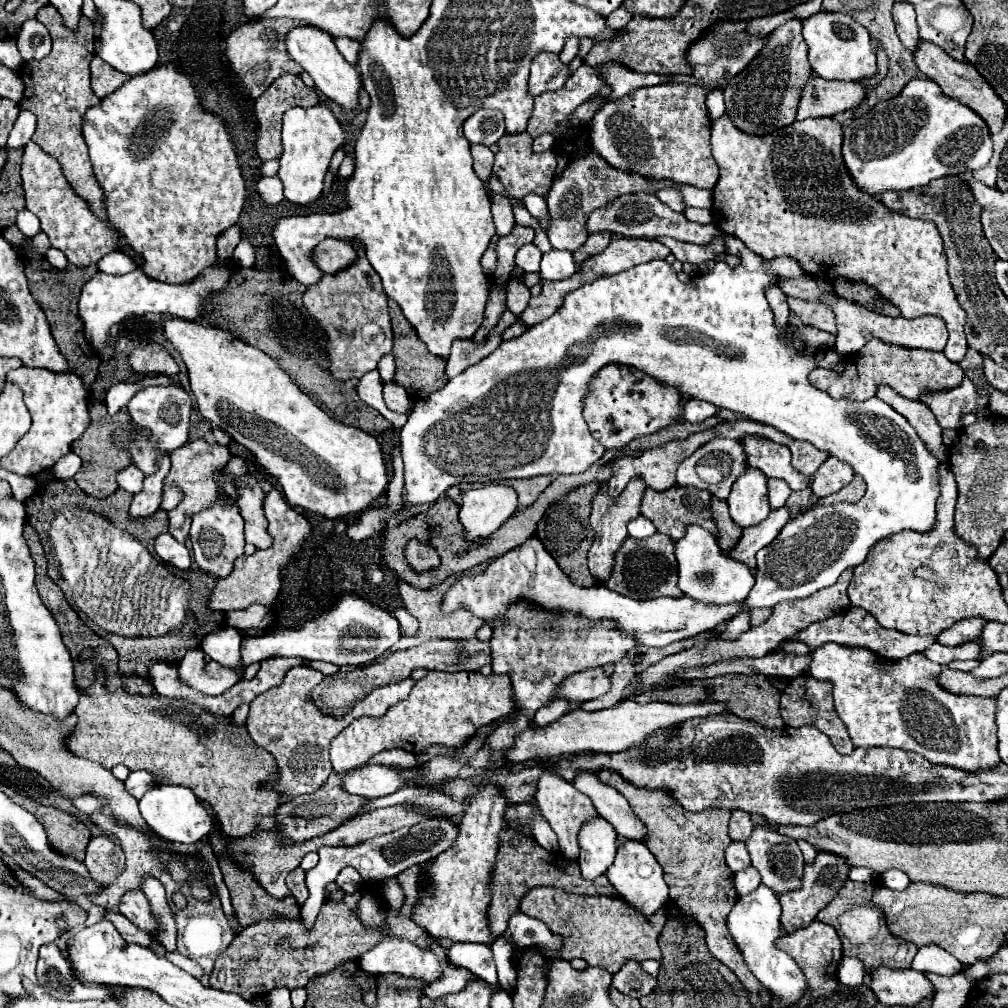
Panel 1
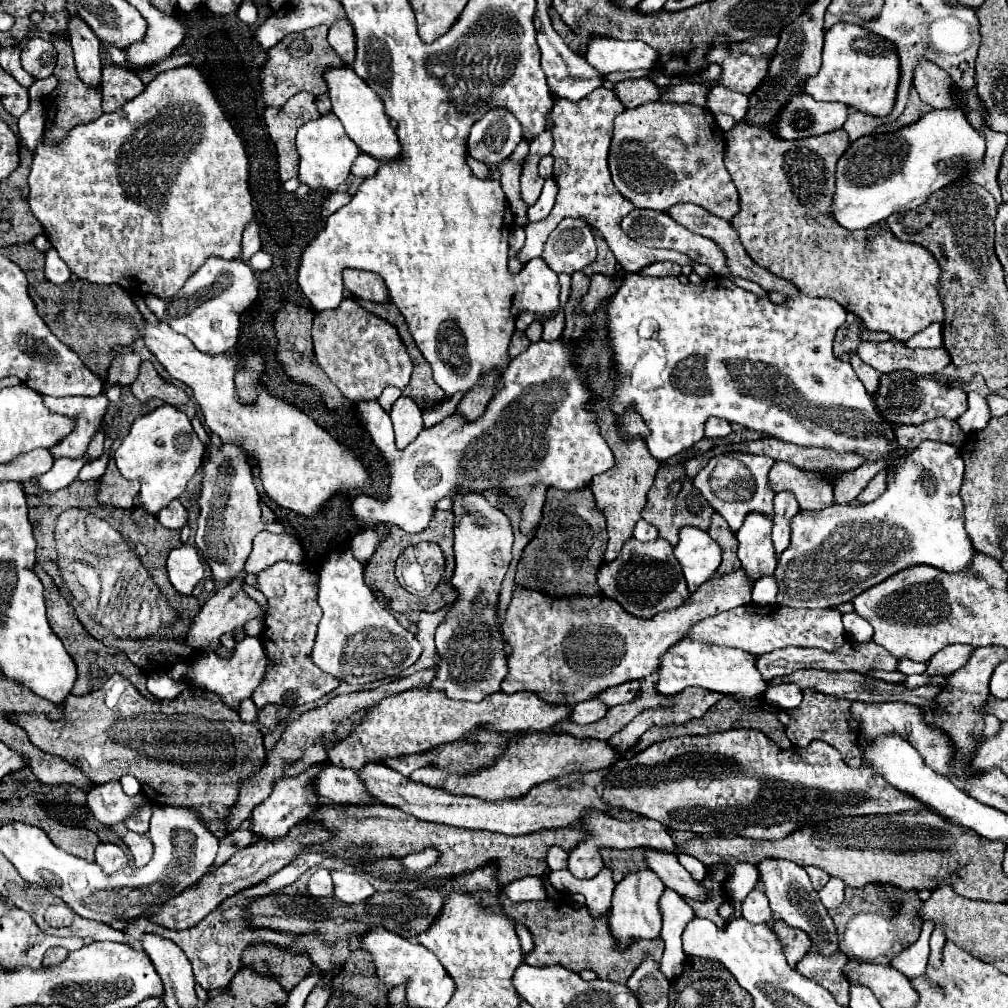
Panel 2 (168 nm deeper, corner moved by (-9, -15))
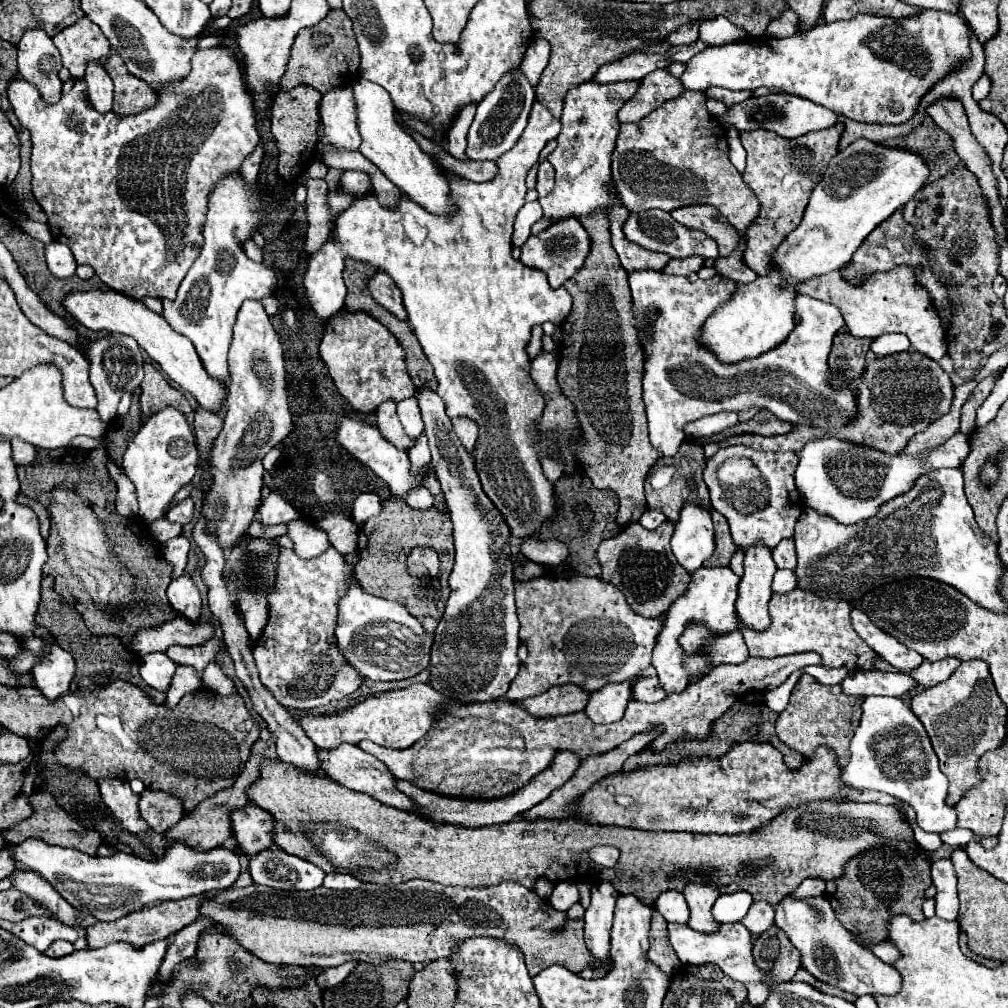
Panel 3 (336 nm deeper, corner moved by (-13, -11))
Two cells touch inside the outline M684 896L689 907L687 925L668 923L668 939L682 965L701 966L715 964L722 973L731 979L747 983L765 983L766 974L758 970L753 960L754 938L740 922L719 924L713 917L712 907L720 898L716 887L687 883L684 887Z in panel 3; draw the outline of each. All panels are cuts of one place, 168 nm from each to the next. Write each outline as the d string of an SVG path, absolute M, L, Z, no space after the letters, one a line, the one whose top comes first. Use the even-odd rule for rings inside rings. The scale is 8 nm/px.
M687 883L684 887L684 896L690 912L687 926L698 933L717 934L720 924L712 912L713 904L720 898L717 888Z
M672 922L668 923L668 939L682 965L715 964L722 973L741 984L765 983L766 974L758 970L753 960L754 938L740 922L720 924L717 934L698 933L687 925Z

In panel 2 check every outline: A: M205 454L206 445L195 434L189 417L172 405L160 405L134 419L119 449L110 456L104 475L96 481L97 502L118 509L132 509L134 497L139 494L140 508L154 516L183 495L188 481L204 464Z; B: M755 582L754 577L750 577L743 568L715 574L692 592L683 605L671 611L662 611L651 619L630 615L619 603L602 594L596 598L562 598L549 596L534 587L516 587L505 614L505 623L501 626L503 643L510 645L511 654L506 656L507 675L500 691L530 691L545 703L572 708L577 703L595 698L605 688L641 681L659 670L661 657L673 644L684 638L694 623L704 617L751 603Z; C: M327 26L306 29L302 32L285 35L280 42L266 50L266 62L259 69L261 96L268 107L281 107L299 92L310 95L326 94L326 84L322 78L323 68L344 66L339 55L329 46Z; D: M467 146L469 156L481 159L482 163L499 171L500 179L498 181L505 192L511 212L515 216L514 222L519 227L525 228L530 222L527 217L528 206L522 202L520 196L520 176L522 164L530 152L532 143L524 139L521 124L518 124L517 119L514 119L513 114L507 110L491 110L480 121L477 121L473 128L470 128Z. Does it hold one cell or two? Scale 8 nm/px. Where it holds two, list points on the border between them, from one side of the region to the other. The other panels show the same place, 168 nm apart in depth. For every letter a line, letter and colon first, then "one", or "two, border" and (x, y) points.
A: two, border (111, 456), (117, 469), (126, 478), (133, 479), (138, 484), (139, 493)
B: one
C: one
D: two, border (523, 139), (507, 158), (499, 161), (493, 167)

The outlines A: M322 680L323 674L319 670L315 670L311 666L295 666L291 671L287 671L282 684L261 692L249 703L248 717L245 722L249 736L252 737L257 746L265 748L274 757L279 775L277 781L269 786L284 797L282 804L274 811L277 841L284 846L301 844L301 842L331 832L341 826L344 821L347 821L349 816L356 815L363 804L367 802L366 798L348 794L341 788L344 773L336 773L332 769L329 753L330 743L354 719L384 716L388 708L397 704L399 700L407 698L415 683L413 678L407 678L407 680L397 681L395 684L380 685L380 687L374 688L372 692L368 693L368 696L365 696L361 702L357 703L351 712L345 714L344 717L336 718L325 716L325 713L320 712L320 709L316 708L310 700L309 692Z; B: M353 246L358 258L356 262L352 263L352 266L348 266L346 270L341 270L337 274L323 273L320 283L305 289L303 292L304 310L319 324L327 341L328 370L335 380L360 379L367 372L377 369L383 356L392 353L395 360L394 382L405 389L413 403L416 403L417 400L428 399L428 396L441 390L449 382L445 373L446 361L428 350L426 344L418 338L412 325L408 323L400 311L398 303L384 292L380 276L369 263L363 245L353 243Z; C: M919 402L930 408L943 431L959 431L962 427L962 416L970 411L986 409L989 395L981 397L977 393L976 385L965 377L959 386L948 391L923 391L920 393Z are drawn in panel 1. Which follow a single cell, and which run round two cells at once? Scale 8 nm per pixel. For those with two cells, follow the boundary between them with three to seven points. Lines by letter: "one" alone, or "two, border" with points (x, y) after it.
A: two, border (333, 772), (311, 793), (284, 798)
B: two, border (388, 297), (387, 311), (393, 336), (392, 352)
C: one

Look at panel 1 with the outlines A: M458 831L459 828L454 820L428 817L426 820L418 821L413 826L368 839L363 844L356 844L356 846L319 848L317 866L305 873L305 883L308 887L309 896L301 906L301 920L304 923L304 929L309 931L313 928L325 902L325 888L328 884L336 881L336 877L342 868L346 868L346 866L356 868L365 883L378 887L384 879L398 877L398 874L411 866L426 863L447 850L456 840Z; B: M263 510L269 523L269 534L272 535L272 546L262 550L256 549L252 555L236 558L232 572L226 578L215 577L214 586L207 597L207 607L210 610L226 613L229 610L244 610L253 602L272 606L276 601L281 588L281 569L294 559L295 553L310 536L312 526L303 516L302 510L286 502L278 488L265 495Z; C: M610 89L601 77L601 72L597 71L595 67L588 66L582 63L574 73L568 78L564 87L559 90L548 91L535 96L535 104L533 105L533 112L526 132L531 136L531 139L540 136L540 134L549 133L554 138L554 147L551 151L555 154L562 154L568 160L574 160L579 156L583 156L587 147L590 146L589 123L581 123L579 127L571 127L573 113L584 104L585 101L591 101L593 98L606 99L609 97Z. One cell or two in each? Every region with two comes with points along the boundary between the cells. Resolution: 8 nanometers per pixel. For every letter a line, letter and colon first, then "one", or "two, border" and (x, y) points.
A: one
B: one
C: one

